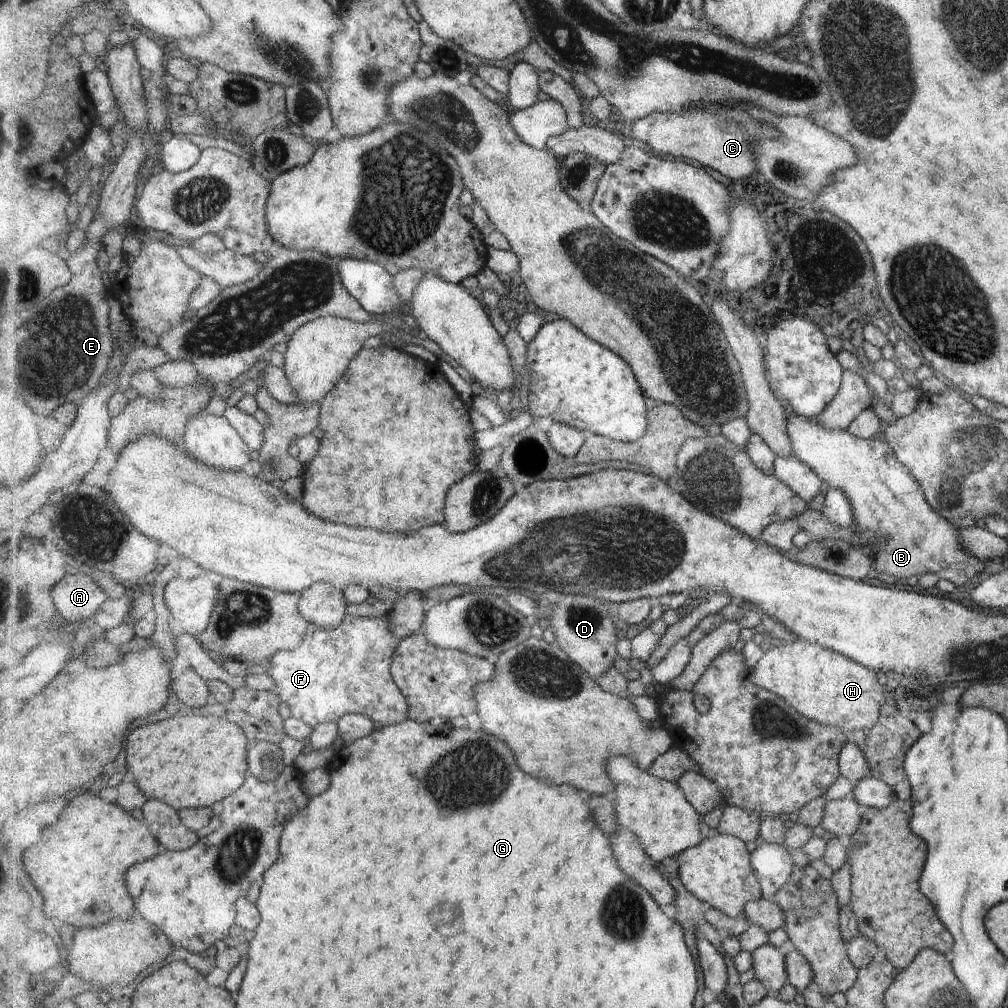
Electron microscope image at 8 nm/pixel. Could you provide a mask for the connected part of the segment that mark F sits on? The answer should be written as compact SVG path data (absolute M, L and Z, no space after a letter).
M346 615L341 626L327 630L309 624L306 638L297 650L281 652L275 656L273 666L267 666L269 673L278 684L277 694L291 710L291 716L306 722L311 728L325 723L337 723L345 715L365 715L384 727L398 725L409 719L410 705L402 689L395 682L391 665L395 651L401 642L389 630L388 617L355 617Z

